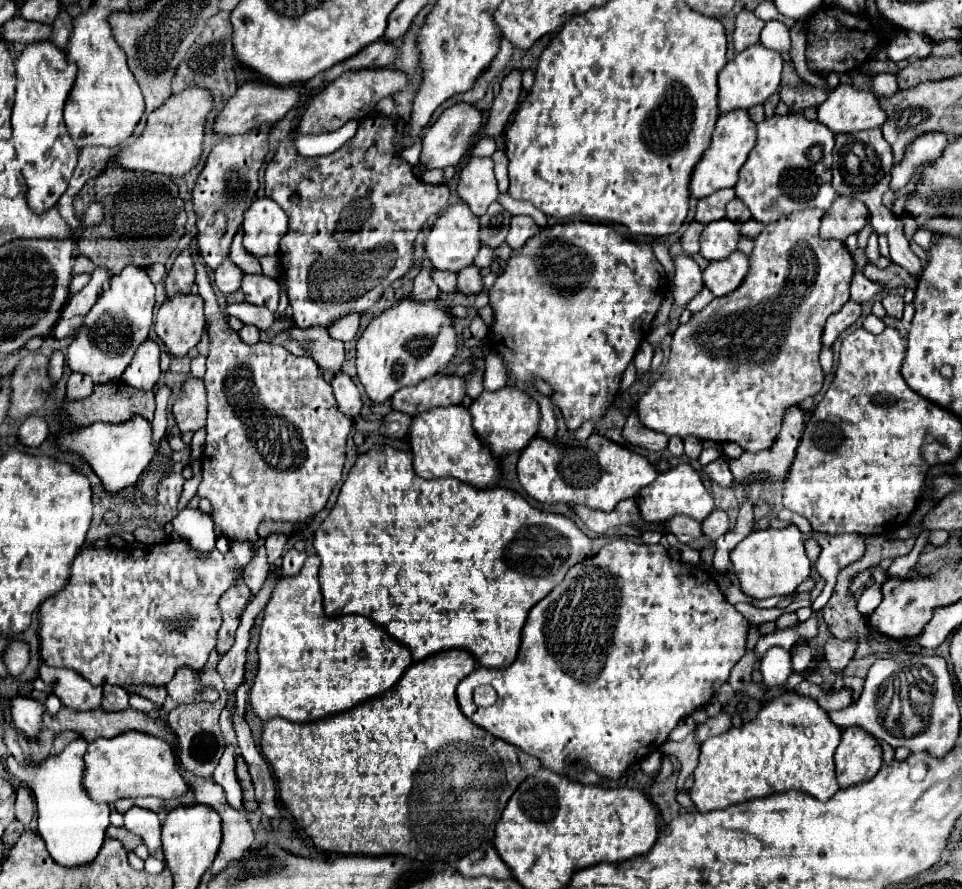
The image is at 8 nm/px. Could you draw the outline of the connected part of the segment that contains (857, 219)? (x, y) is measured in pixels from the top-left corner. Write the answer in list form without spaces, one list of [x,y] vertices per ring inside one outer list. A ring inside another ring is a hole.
[[[837,198],[834,200],[829,210],[824,214],[823,220],[821,220],[821,230],[819,230],[819,236],[823,240],[839,240],[839,242],[845,242],[847,236],[851,234],[857,234],[865,224],[867,224],[868,208],[865,204],[856,198]]]

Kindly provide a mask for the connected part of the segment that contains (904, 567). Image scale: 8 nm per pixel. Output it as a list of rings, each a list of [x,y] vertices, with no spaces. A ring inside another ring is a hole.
[[[925,530],[925,532],[921,532],[919,536],[917,536],[916,544],[912,551],[903,557],[898,557],[893,560],[892,565],[887,570],[890,577],[896,577],[904,579],[907,577],[907,574],[911,569],[913,569],[918,561],[919,555],[923,550],[923,546],[927,544],[927,536],[929,534],[929,530]]]

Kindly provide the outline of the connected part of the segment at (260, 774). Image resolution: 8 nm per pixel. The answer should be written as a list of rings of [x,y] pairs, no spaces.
[[[231,708],[231,720],[235,724],[235,734],[237,734],[237,744],[241,748],[241,756],[245,758],[245,762],[249,766],[259,810],[271,818],[271,816],[279,814],[281,810],[277,806],[277,788],[275,788],[275,780],[269,770],[269,764],[261,756],[261,752],[251,736],[251,728],[249,728],[245,716],[237,712],[237,708]]]

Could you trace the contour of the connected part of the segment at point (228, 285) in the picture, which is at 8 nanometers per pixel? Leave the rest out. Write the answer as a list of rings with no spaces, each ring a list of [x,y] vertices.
[[[227,258],[217,266],[217,270],[213,274],[215,274],[217,288],[223,294],[231,294],[231,292],[239,290],[241,280],[243,280],[243,272],[239,272],[239,268],[235,268],[235,264],[231,264],[231,260],[227,260]]]

